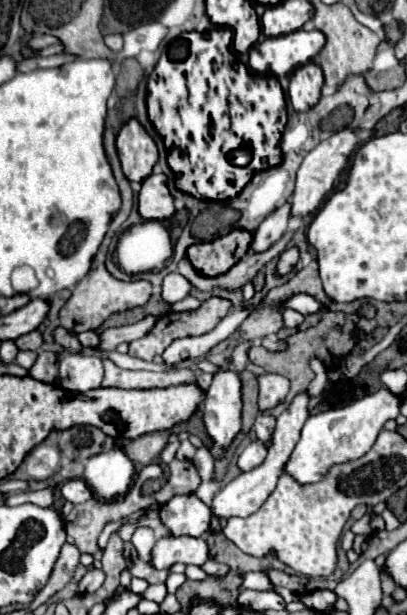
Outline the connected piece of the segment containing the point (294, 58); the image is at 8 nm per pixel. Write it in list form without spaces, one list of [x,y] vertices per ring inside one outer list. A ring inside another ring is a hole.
[[[295,30],[279,38],[265,38],[249,50],[249,66],[259,74],[287,76],[321,52],[325,36],[319,30]]]

